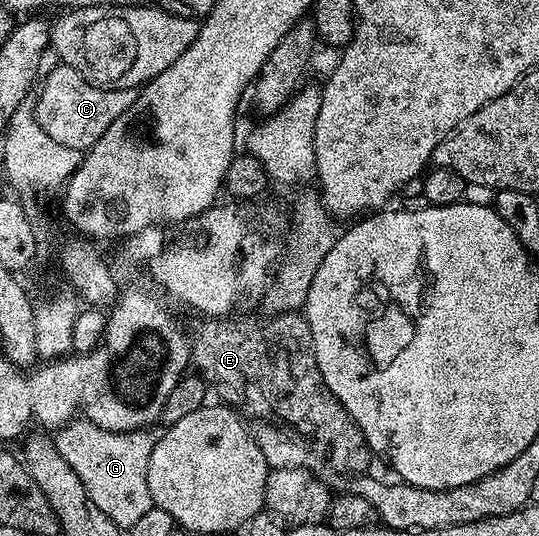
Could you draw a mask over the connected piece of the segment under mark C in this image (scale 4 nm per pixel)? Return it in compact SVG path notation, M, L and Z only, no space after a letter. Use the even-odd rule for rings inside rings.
M56 63L47 73L48 70L43 74L35 94L34 116L38 127L42 127L50 139L62 143L62 147L88 150L95 141L102 139L106 127L110 127L122 111L129 109L136 98L136 89L104 89L100 85L91 85L78 71L74 71L74 67L63 63Z

